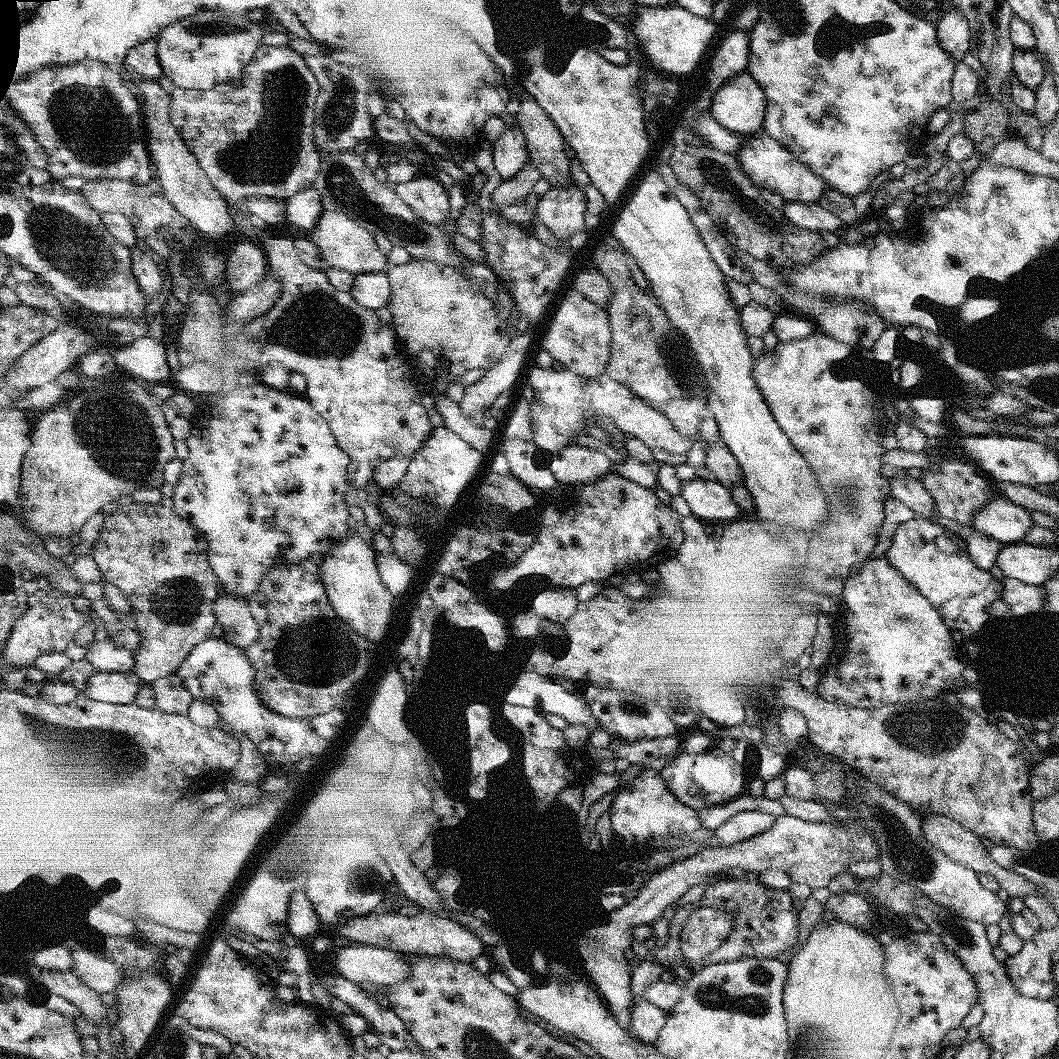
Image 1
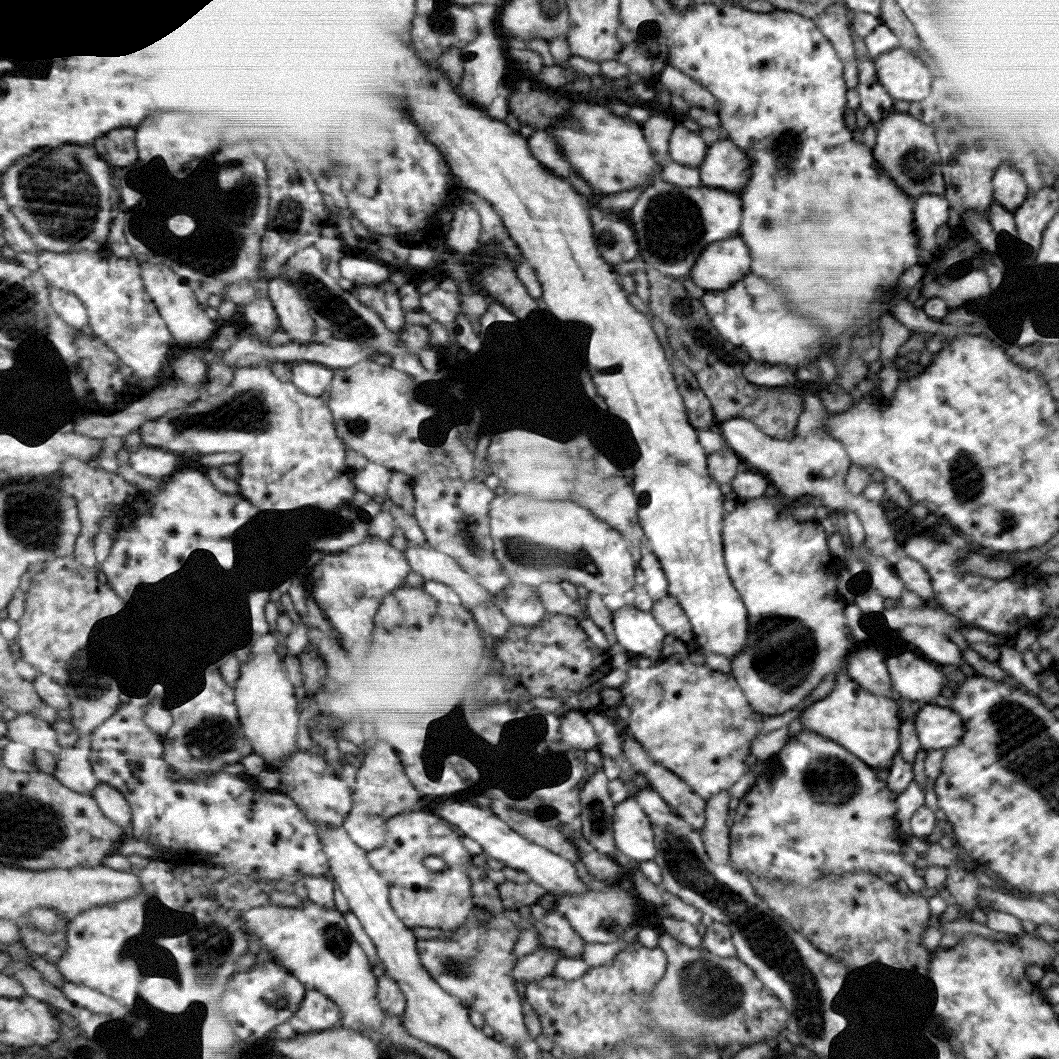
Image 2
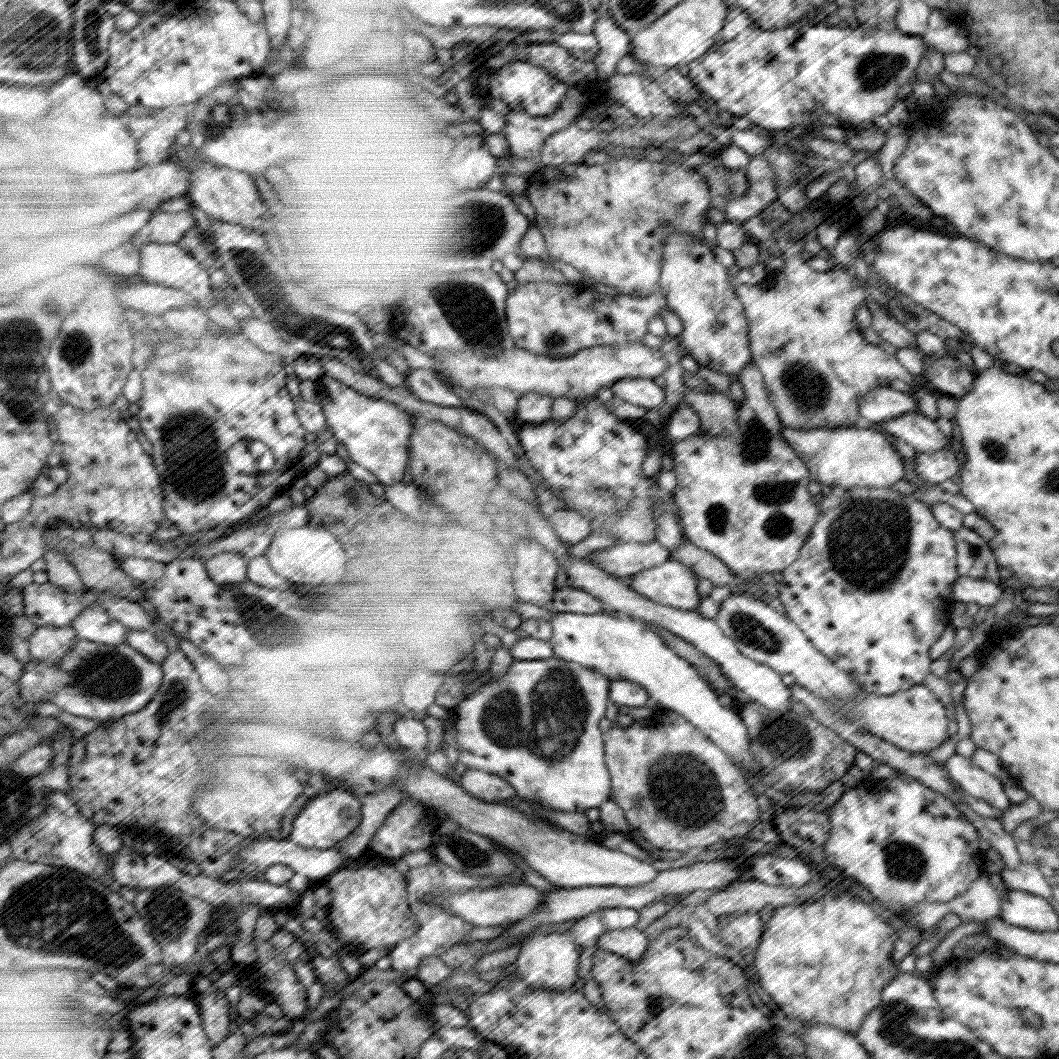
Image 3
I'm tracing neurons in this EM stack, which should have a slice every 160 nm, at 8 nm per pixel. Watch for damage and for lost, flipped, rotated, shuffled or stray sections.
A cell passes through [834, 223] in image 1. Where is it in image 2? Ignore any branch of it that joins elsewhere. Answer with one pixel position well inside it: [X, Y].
[761, 375]

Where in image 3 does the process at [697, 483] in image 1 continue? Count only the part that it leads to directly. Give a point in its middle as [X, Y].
[642, 392]

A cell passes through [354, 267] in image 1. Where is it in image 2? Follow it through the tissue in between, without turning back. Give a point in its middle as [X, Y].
[296, 319]

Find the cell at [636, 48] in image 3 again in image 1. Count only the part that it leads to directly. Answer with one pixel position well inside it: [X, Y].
[739, 107]

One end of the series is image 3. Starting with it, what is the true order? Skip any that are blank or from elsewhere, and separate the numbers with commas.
3, 2, 1

